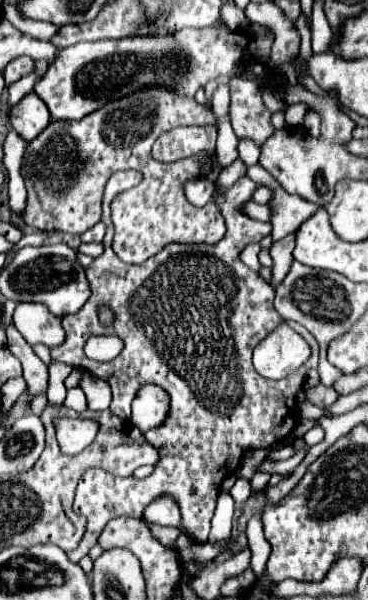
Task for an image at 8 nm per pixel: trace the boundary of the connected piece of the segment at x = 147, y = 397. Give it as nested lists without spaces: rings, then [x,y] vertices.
[[[143,385],[133,401],[131,423],[147,433],[149,429],[159,427],[169,413],[169,395],[157,385]]]

